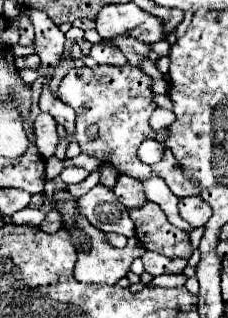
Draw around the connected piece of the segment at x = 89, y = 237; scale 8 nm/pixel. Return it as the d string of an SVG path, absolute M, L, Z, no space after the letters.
M63 199L57 203L57 207L59 207L61 219L63 219L63 227L69 231L69 237L73 239L73 245L77 249L77 265L75 265L75 273L73 273L77 281L115 285L121 277L127 275L131 263L145 253L145 247L141 247L141 243L135 237L129 239L129 243L123 249L113 247L107 241L103 231L99 231L85 217L81 217L81 213L77 211L77 199Z

